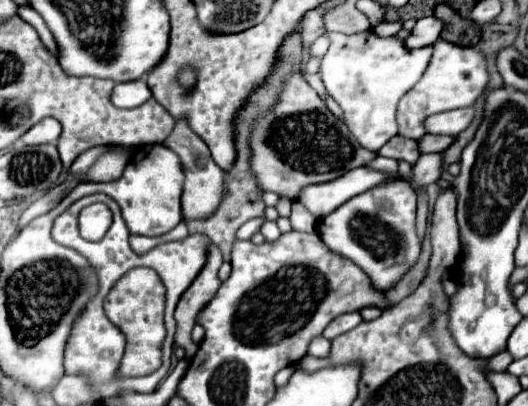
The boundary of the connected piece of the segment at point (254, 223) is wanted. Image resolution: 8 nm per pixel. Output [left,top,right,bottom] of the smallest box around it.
[237,217,263,239]

